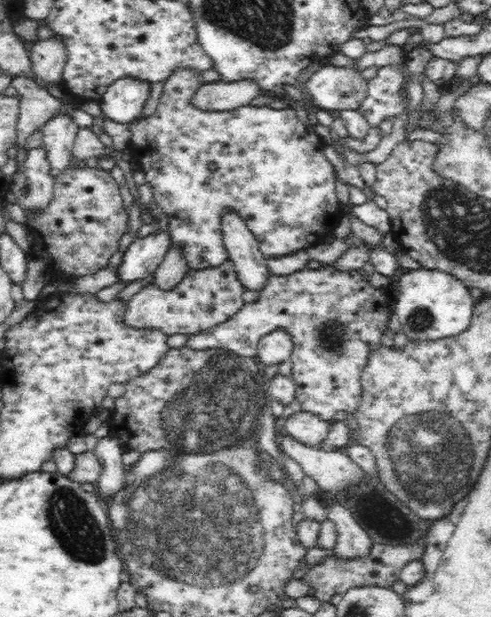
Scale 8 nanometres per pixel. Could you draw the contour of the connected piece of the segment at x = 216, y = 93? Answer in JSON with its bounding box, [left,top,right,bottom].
[191,80,262,111]

